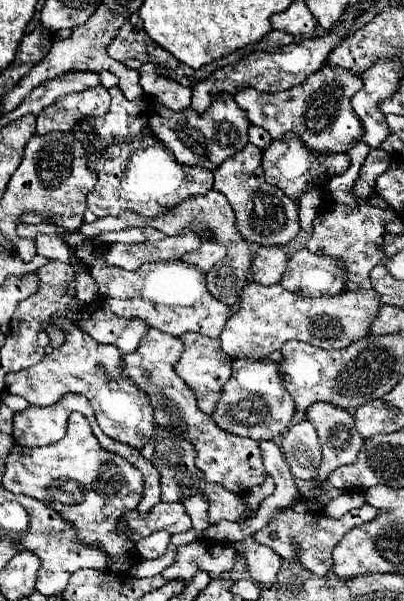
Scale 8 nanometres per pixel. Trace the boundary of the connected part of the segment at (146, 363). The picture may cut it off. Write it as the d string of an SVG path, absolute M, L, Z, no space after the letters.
M148 328L148 334L140 340L140 346L136 348L136 352L122 356L122 374L124 378L130 378L138 390L148 394L154 408L156 424L166 426L168 418L174 418L174 422L178 424L178 430L182 430L182 438L192 442L196 450L196 466L204 472L204 480L208 484L220 484L228 492L244 495L252 486L258 486L260 482L264 482L266 470L262 466L262 454L260 454L258 442L252 438L240 438L236 434L224 432L212 422L208 414L204 414L196 406L194 392L172 370L182 350L184 346L180 338L172 334L164 334L156 328Z

